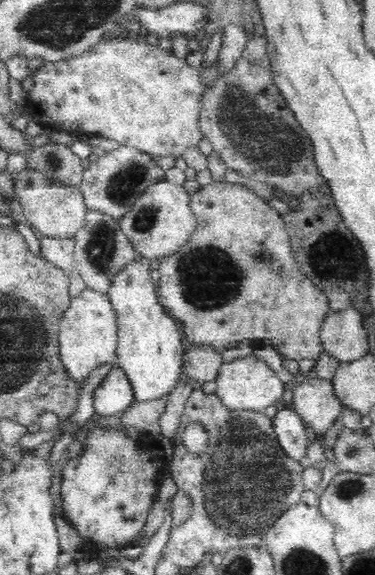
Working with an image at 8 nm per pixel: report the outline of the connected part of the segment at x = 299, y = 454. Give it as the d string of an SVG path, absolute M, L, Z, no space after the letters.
M288 406L278 411L272 419L278 442L286 455L294 460L300 460L307 455L307 435L304 421Z

